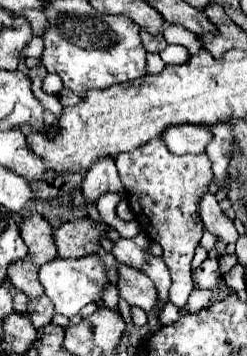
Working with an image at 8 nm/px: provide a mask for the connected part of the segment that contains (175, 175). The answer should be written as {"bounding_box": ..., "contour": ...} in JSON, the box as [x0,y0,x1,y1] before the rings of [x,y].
{"bounding_box":[115,139,213,307],"contour":[[[155,139],[145,143],[141,149],[117,155],[115,163],[135,219],[139,221],[141,229],[163,247],[163,259],[173,279],[169,301],[177,307],[183,307],[189,293],[193,291],[191,259],[205,231],[199,215],[199,201],[201,197],[205,197],[205,193],[209,191],[209,183],[213,181],[211,161],[205,153],[173,155],[169,153],[169,149],[165,149],[165,141]]]}

